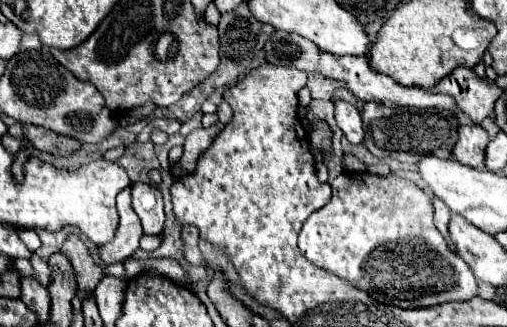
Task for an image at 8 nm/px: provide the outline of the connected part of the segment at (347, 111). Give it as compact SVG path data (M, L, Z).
M335 102L335 118L337 118L337 126L343 130L345 138L353 144L361 144L365 138L363 132L363 124L361 124L361 114L355 106L351 106L349 102Z

